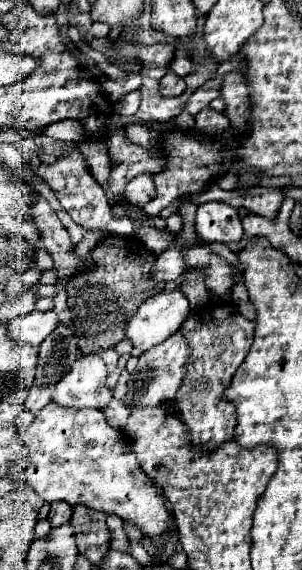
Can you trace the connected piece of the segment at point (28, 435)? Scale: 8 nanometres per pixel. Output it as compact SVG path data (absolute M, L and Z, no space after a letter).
M48 402L20 436L28 448L28 484L44 502L64 500L72 506L84 504L92 510L116 514L132 520L148 538L158 538L170 526L166 500L150 486L148 476L132 458L132 450L128 450L124 434L108 426L102 410L76 410Z

